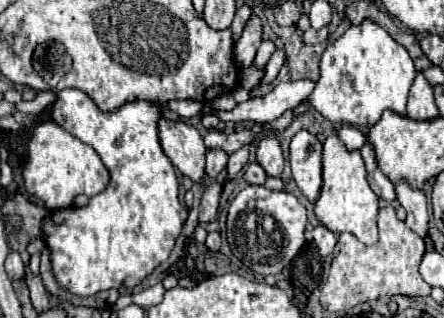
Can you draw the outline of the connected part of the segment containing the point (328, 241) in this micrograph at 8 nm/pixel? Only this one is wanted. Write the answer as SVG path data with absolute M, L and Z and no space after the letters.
M317 226L317 228L313 228L311 236L313 236L313 242L317 244L321 256L329 256L333 252L333 248L337 244L337 236L331 230L327 230L325 226Z

